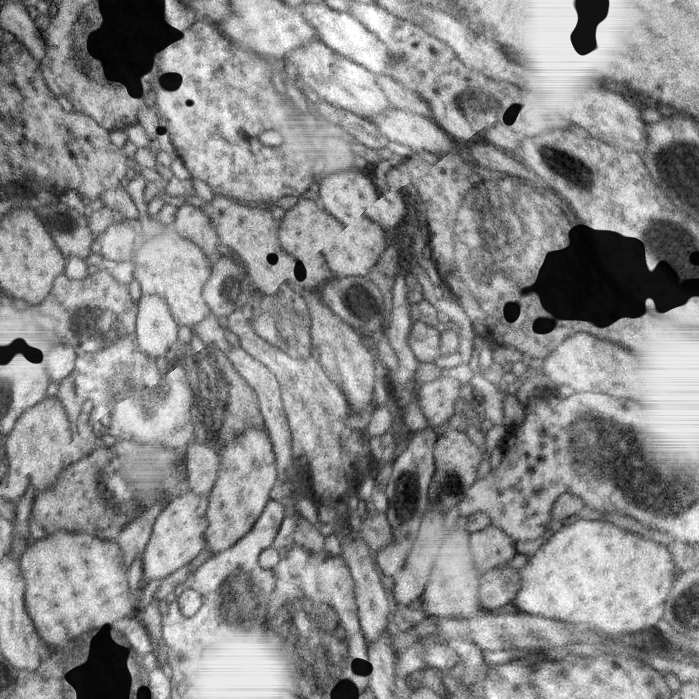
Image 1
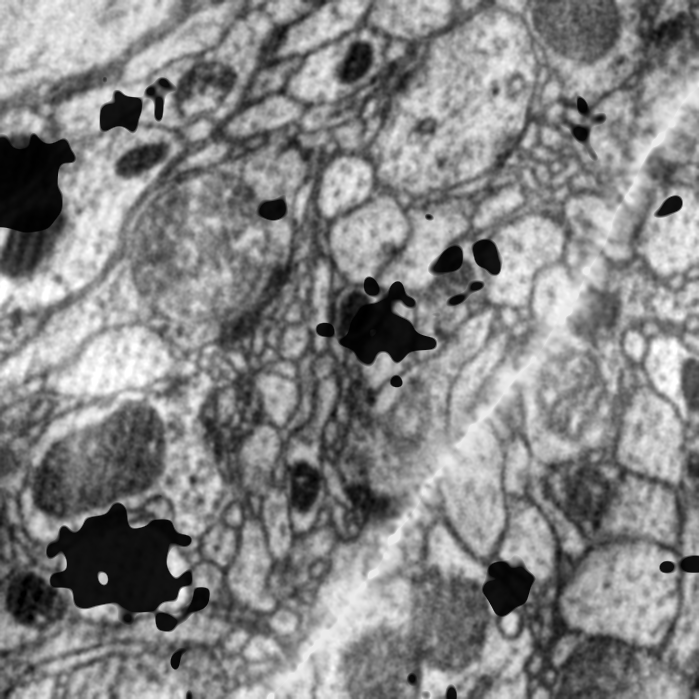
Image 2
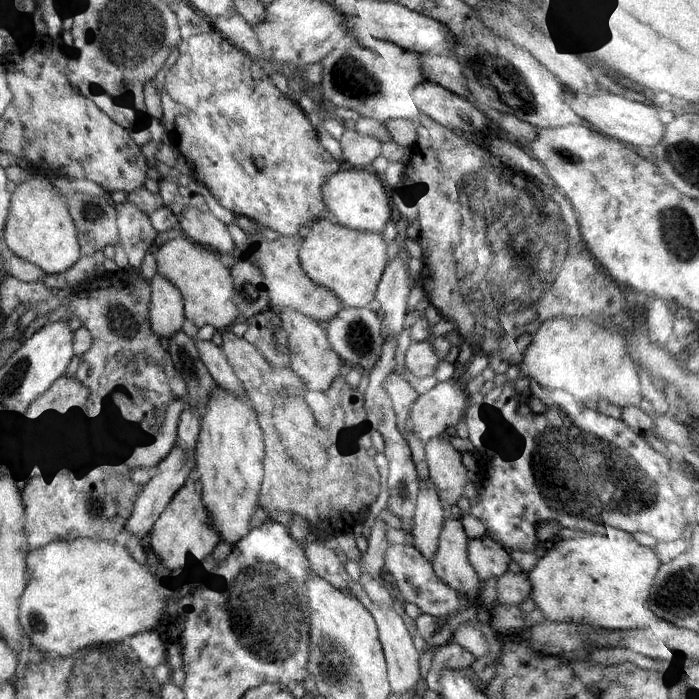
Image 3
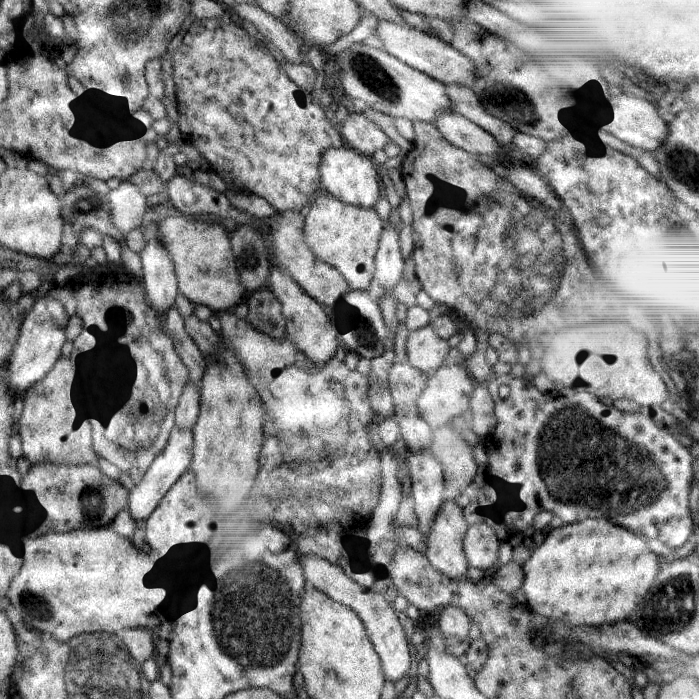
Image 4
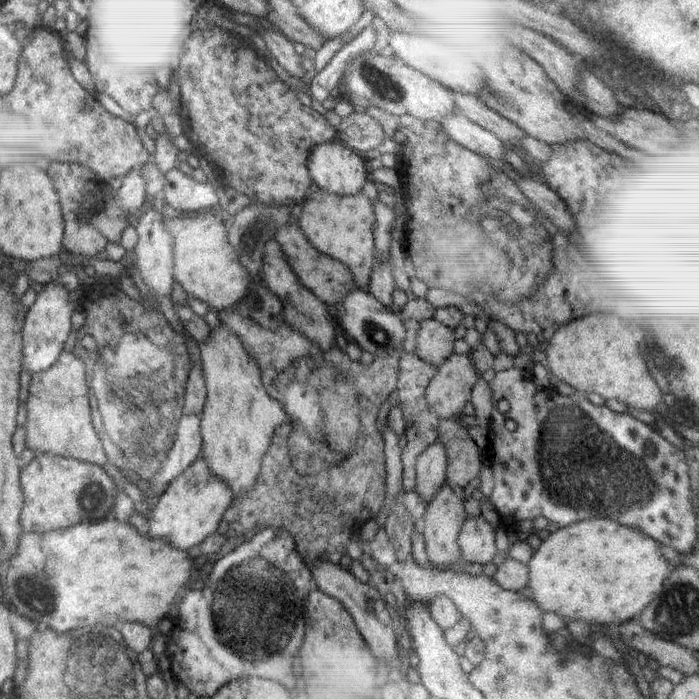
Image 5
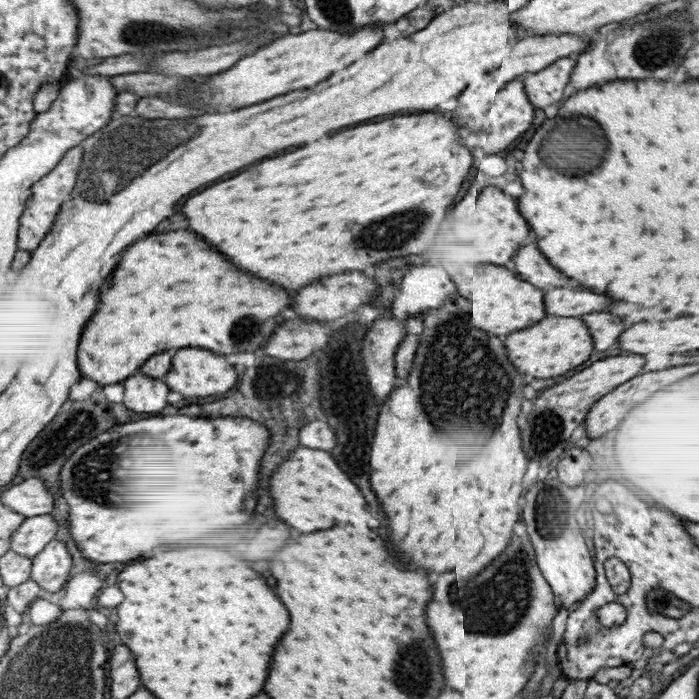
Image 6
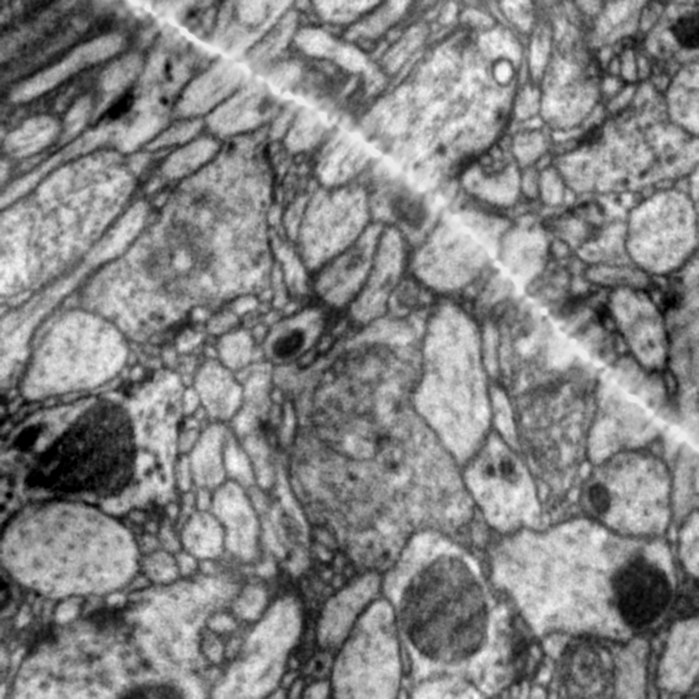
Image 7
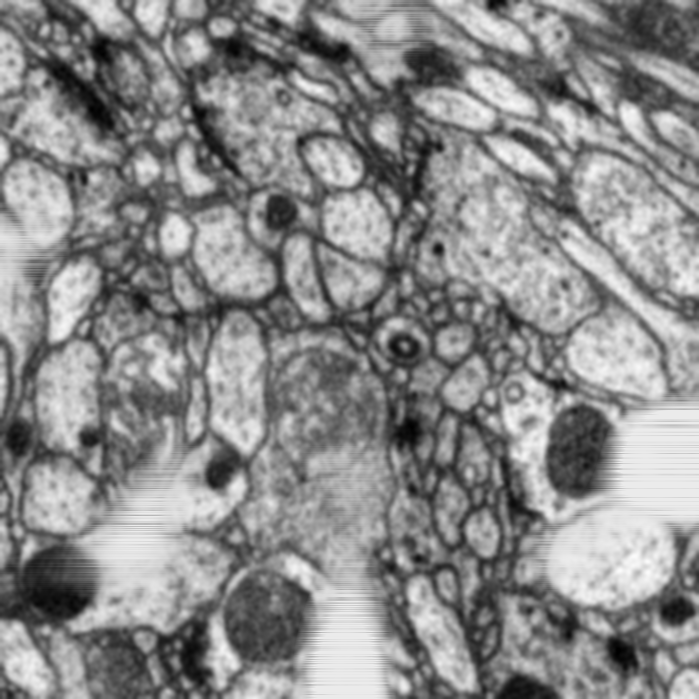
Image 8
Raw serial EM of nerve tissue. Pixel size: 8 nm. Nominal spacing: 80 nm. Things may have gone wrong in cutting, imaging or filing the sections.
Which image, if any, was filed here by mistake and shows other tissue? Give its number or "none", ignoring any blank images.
6

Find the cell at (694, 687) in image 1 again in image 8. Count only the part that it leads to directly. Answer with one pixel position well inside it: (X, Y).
(694, 697)

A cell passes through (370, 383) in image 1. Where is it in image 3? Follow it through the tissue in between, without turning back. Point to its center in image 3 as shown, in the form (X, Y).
(312, 359)

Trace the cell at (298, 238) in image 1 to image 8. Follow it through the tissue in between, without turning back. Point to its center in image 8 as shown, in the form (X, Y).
(357, 222)

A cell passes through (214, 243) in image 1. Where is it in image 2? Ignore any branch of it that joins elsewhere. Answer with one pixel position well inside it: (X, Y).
(500, 203)

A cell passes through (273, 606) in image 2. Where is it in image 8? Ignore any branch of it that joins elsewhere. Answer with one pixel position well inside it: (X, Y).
(452, 502)

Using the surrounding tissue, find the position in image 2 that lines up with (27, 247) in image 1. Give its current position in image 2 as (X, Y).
(675, 226)

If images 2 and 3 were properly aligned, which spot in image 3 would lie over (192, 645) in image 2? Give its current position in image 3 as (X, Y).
(528, 655)

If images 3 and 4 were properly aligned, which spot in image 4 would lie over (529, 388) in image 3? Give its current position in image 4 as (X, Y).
(535, 374)

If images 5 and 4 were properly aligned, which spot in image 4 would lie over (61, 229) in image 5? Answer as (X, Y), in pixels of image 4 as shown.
(65, 224)

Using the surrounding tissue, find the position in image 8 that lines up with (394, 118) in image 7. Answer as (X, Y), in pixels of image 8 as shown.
(307, 126)

